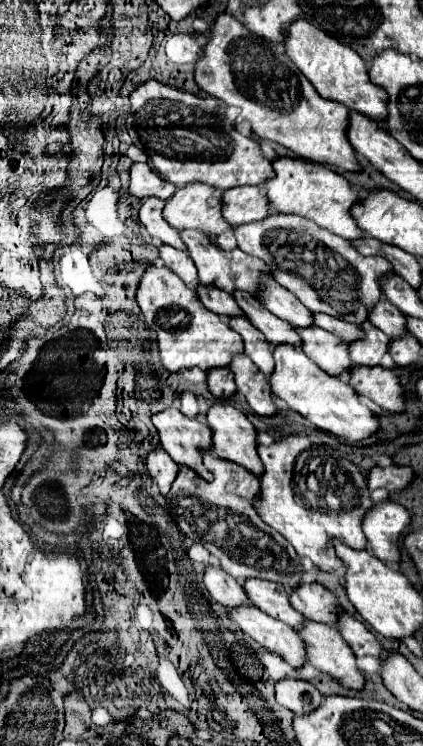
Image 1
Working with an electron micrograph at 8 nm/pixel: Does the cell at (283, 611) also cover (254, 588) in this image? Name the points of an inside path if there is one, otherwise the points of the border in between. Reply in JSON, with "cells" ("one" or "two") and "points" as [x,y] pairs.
{"cells":"one","points":[[277,602]]}

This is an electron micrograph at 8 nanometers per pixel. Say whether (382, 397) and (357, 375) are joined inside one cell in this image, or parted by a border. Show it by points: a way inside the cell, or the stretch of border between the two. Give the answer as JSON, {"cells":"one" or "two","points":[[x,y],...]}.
{"cells":"one","points":[[365,379]]}

